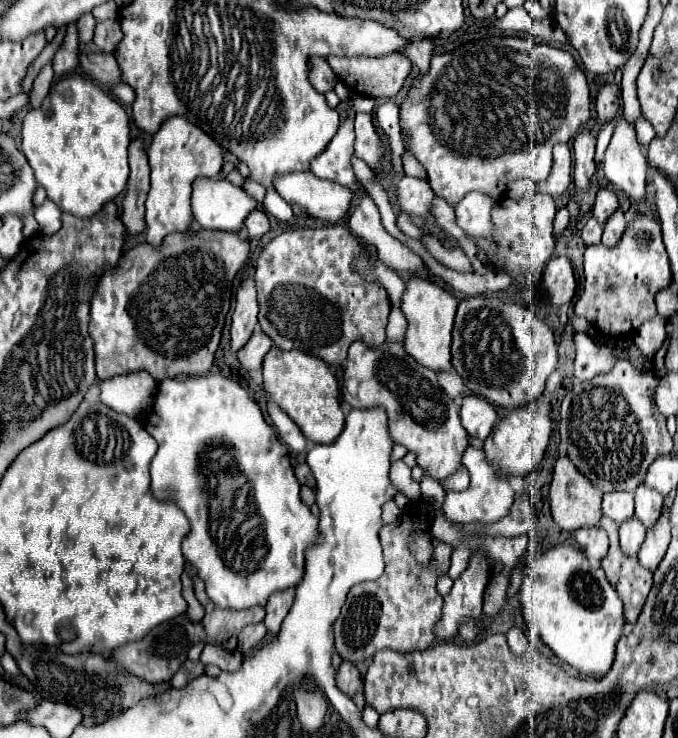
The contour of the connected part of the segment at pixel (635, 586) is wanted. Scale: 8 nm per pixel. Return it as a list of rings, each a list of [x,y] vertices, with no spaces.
[[[601,517],[601,527],[609,533],[609,553],[601,561],[601,569],[605,571],[609,583],[617,591],[623,601],[623,617],[627,623],[635,623],[641,607],[645,605],[649,587],[653,583],[651,571],[643,569],[635,557],[627,557],[619,547],[617,525],[607,517]]]

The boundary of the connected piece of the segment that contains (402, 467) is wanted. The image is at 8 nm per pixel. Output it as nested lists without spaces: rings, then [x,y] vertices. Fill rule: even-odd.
[[[393,461],[391,463],[391,481],[397,489],[401,489],[407,497],[417,497],[421,495],[419,483],[411,479],[411,469],[403,461]]]

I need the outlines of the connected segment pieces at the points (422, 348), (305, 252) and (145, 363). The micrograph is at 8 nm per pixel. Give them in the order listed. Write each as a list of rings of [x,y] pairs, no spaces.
[[[411,277],[405,283],[405,291],[401,297],[401,311],[407,319],[407,331],[403,339],[403,347],[409,355],[413,355],[421,365],[441,373],[451,369],[451,329],[457,311],[457,299],[445,289],[437,287],[425,277]]]
[[[343,225],[285,231],[265,245],[255,273],[263,333],[283,351],[299,349],[329,365],[341,365],[349,345],[357,339],[369,347],[381,345],[391,303],[383,287],[371,285],[351,271],[351,261],[361,251],[365,249],[359,239]]]
[[[187,231],[187,233],[171,233],[165,237],[161,249],[153,249],[147,243],[139,243],[137,247],[123,253],[119,263],[107,271],[99,281],[97,289],[91,297],[91,319],[89,319],[89,335],[93,339],[93,353],[95,353],[95,369],[99,379],[111,379],[115,375],[125,375],[133,371],[147,371],[155,381],[161,381],[165,377],[177,377],[177,375],[205,375],[209,367],[213,365],[213,355],[219,347],[221,331],[225,325],[225,315],[229,311],[229,299],[231,299],[231,281],[235,273],[245,265],[249,257],[249,241],[245,235],[239,233],[223,233],[223,231]]]

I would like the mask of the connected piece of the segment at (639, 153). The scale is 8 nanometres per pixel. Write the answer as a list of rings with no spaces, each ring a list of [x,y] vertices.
[[[623,117],[615,123],[603,169],[607,181],[625,191],[633,201],[641,201],[645,197],[647,155],[645,149],[637,143],[635,127]]]

